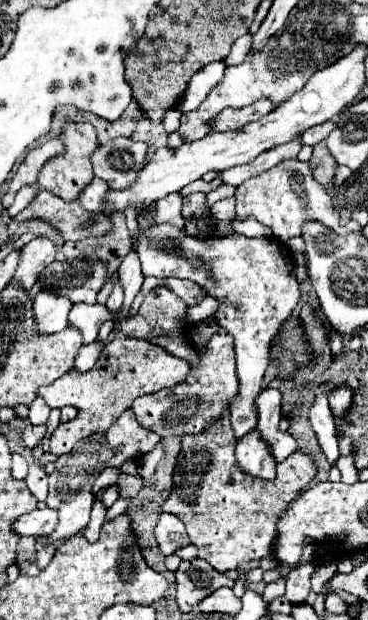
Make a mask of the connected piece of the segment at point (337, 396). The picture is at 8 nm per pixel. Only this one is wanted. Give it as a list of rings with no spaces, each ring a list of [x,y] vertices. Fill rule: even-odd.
[[[342,384],[334,390],[328,392],[328,400],[330,400],[330,408],[332,412],[336,414],[344,414],[344,410],[348,408],[348,402],[352,400],[352,392],[350,392],[350,386],[348,384]]]

